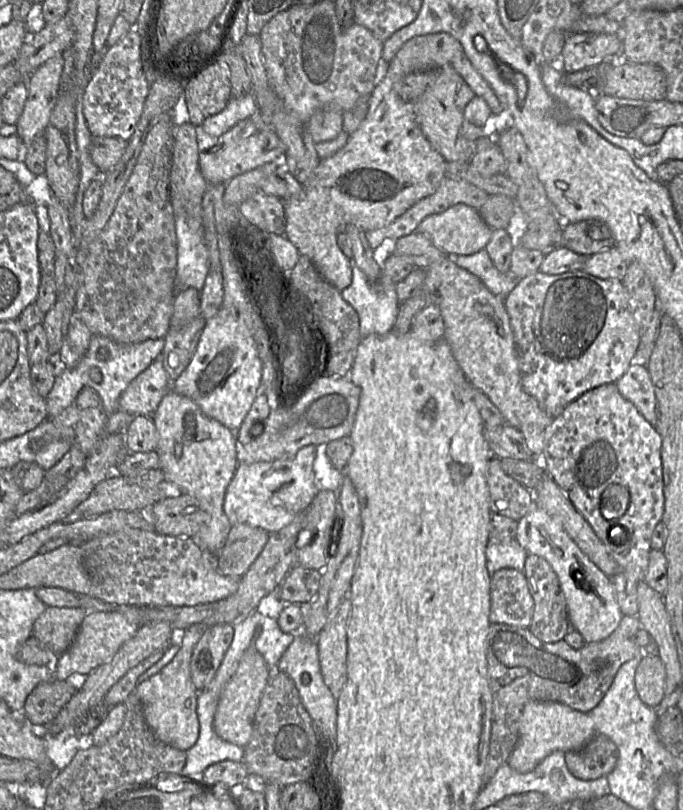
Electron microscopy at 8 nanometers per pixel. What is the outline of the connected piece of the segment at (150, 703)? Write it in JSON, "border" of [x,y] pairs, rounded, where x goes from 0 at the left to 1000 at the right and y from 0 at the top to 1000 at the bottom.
{"border":[[[305,773],[275,774],[261,784],[264,801],[236,828],[205,843],[198,849],[204,862],[212,890],[228,911],[236,916],[274,927],[288,915],[291,909],[291,890],[288,885],[288,852],[281,842],[278,815],[284,799]]]}

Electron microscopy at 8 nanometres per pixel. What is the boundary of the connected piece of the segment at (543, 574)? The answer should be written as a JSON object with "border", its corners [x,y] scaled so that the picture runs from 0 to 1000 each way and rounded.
{"border":[[[773,684],[769,693],[767,710],[782,740],[780,760],[773,777],[791,791],[798,794],[824,790],[837,774],[832,762],[829,740],[813,705],[796,689],[783,684]]]}

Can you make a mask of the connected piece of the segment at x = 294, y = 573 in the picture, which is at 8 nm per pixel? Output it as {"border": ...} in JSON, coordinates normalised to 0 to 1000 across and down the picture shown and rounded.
{"border":[[[435,696],[401,732],[417,746],[454,743],[466,732],[470,710],[470,705]]]}

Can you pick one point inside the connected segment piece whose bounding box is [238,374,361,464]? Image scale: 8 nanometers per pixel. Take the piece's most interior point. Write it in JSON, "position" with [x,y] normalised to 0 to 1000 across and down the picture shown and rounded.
{"position":[479,507]}

